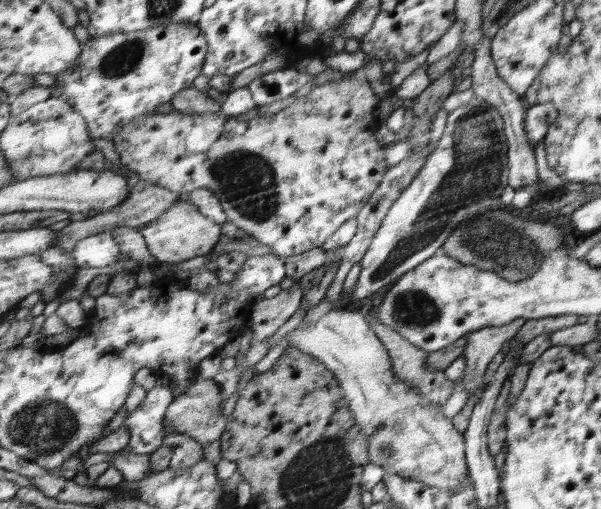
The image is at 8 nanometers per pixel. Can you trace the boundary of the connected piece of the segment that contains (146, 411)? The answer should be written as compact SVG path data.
M155 386L143 401L125 418L129 429L131 454L151 455L163 444L162 421L167 407L173 401L174 391L169 387Z

